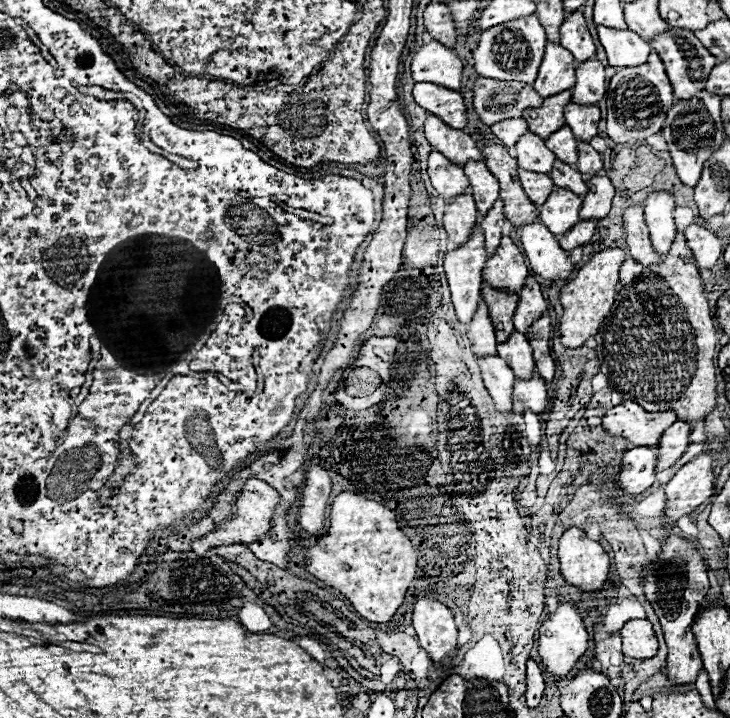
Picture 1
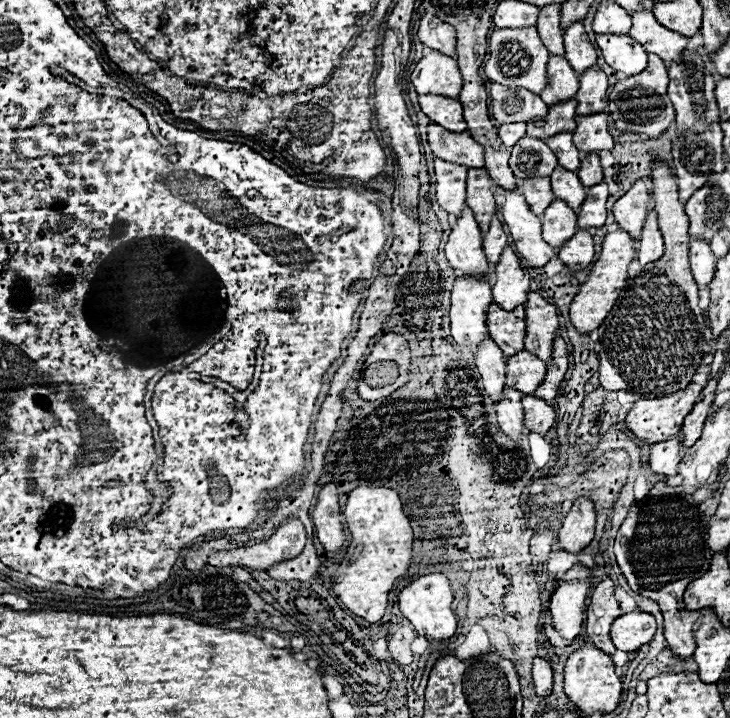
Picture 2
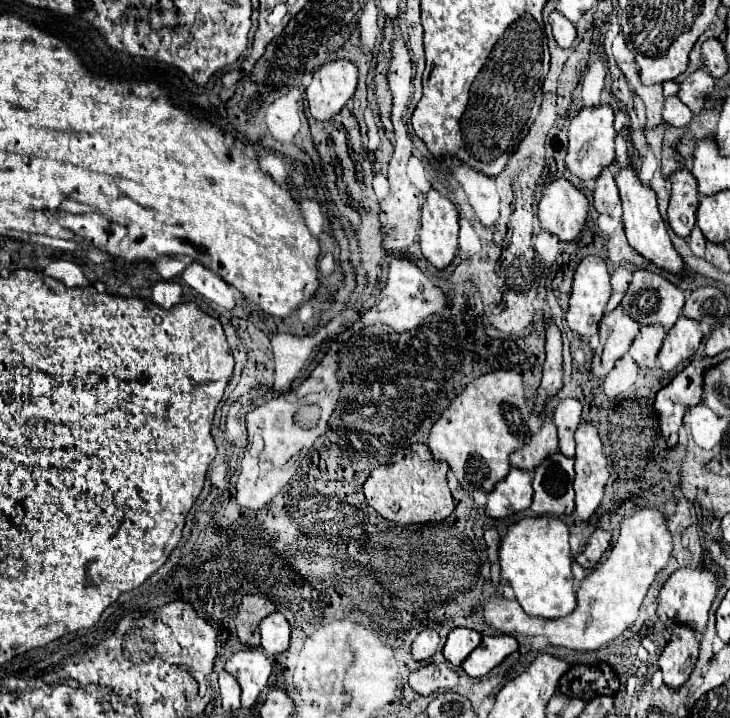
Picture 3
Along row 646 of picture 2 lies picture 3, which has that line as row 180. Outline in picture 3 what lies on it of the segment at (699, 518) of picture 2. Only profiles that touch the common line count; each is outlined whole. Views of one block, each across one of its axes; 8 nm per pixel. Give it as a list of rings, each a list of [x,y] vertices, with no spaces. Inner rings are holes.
[[[676,170],[670,176],[672,196],[668,206],[668,222],[676,236],[686,238],[696,224],[696,208],[700,204],[700,196],[696,190],[696,178],[688,170]]]

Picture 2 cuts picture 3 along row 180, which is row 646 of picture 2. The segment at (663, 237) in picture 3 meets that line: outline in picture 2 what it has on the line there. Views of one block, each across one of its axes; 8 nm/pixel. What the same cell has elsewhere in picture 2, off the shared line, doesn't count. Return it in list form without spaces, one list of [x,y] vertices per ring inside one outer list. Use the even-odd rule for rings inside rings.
[[[628,612],[614,620],[612,624],[612,642],[618,650],[638,652],[640,646],[650,644],[656,632],[656,620],[648,612]]]

